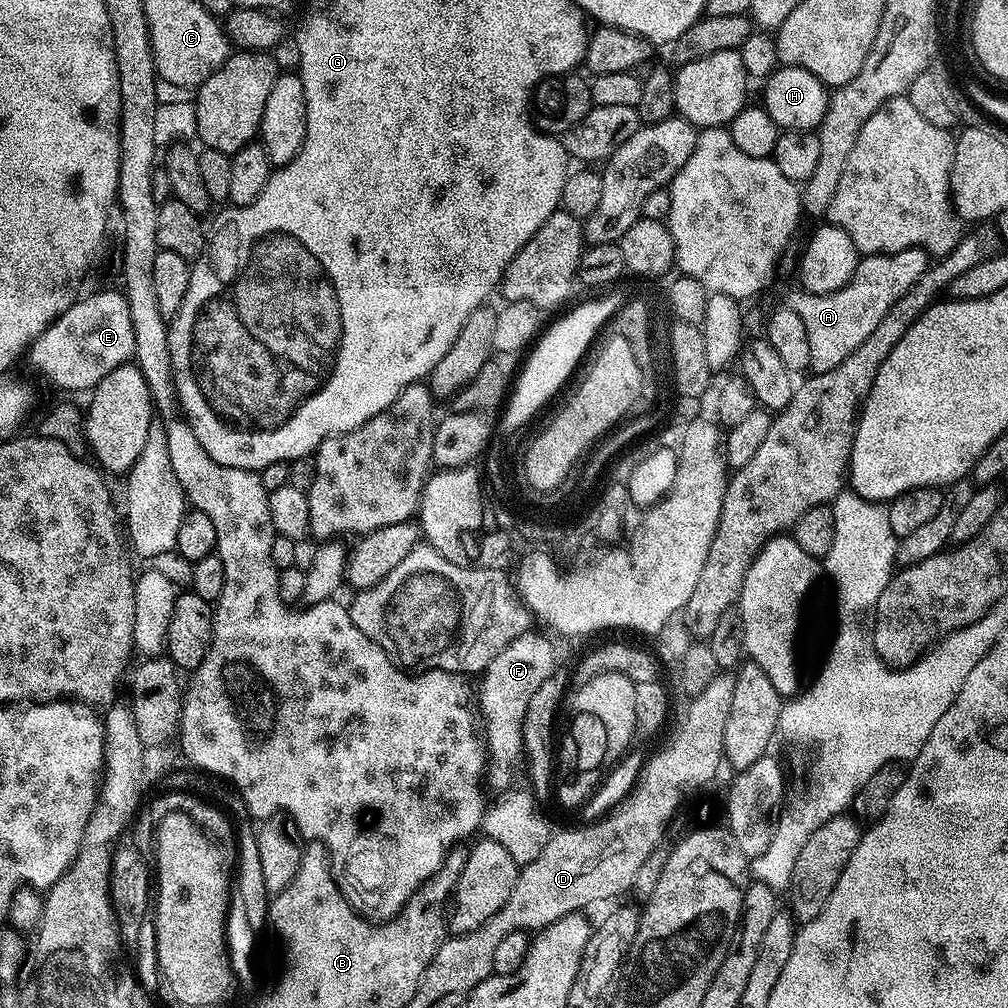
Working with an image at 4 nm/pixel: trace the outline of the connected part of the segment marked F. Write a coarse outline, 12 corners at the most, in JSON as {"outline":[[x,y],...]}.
{"outline":[[536,630],[484,669],[486,780],[513,783],[523,718],[557,667]]}

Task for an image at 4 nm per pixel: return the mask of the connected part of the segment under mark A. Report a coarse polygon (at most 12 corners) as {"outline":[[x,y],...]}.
{"outline":[[920,248],[864,256],[842,290],[795,290],[813,373],[846,362],[922,278]]}

